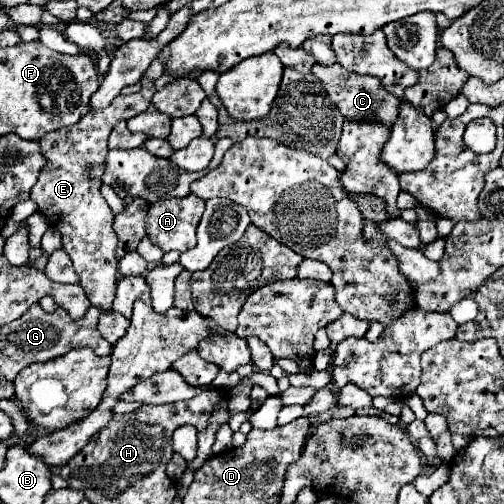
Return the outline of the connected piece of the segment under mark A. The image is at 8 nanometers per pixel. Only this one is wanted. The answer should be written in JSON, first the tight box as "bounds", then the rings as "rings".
{"bounds":[147,194,205,252],"rings":[[[195,194],[185,198],[167,198],[149,204],[147,210],[147,236],[153,244],[169,250],[185,252],[195,248],[195,228],[203,216],[205,202]]]}

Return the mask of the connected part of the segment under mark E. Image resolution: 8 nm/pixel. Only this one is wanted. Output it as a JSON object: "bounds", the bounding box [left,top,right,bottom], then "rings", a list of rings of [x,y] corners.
{"bounds":[31,78,155,310],"rings":[[[141,78],[141,90],[135,94],[118,95],[107,108],[89,110],[77,124],[61,130],[53,130],[39,140],[45,166],[31,190],[31,200],[37,202],[39,212],[47,218],[49,226],[61,234],[63,248],[71,256],[79,284],[93,306],[111,310],[117,286],[117,234],[113,230],[113,212],[101,196],[101,178],[105,172],[107,138],[119,120],[133,118],[151,106],[155,92],[153,80]]]}

